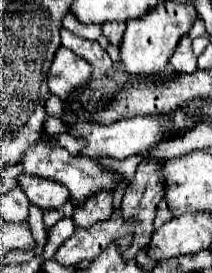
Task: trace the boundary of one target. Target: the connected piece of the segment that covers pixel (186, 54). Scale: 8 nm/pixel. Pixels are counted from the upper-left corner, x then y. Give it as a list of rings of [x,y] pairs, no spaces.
[[[184,36],[178,42],[178,48],[174,50],[170,64],[174,66],[176,72],[188,72],[190,74],[190,72],[196,70],[196,56],[192,52],[192,40],[188,36]]]

